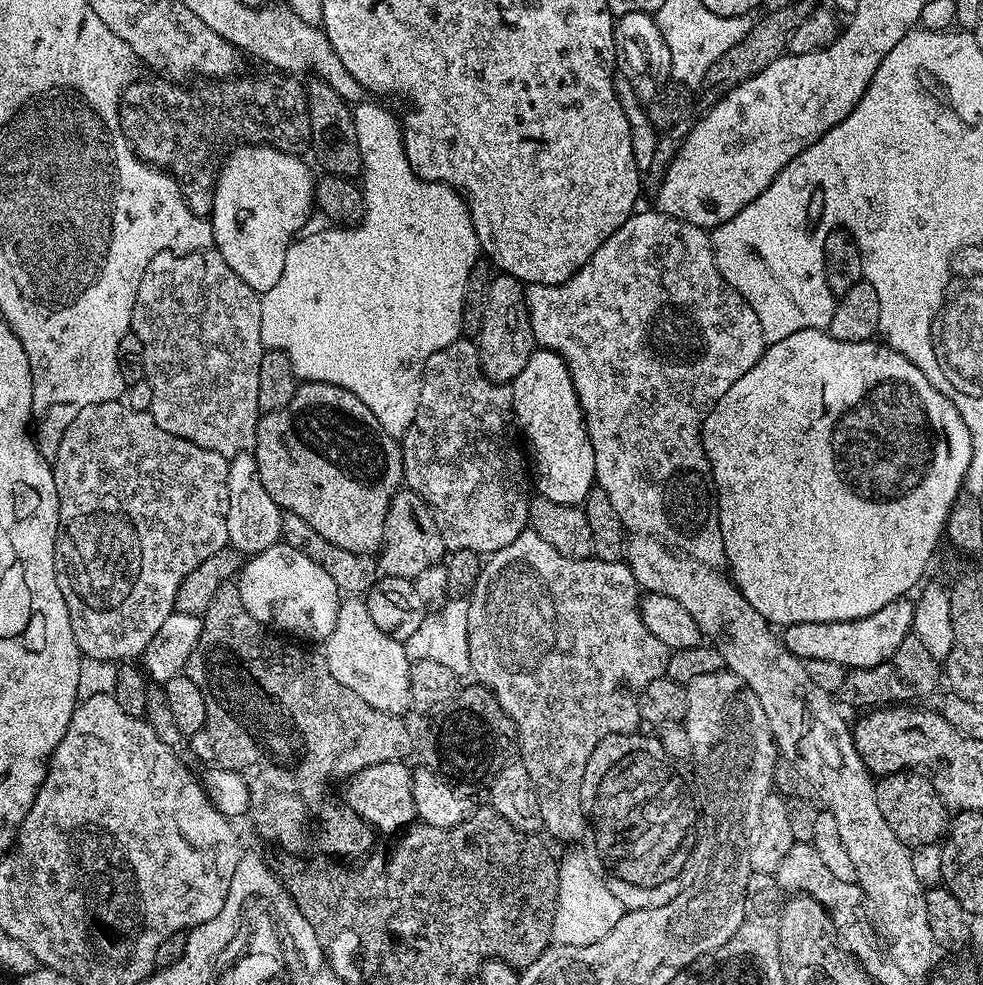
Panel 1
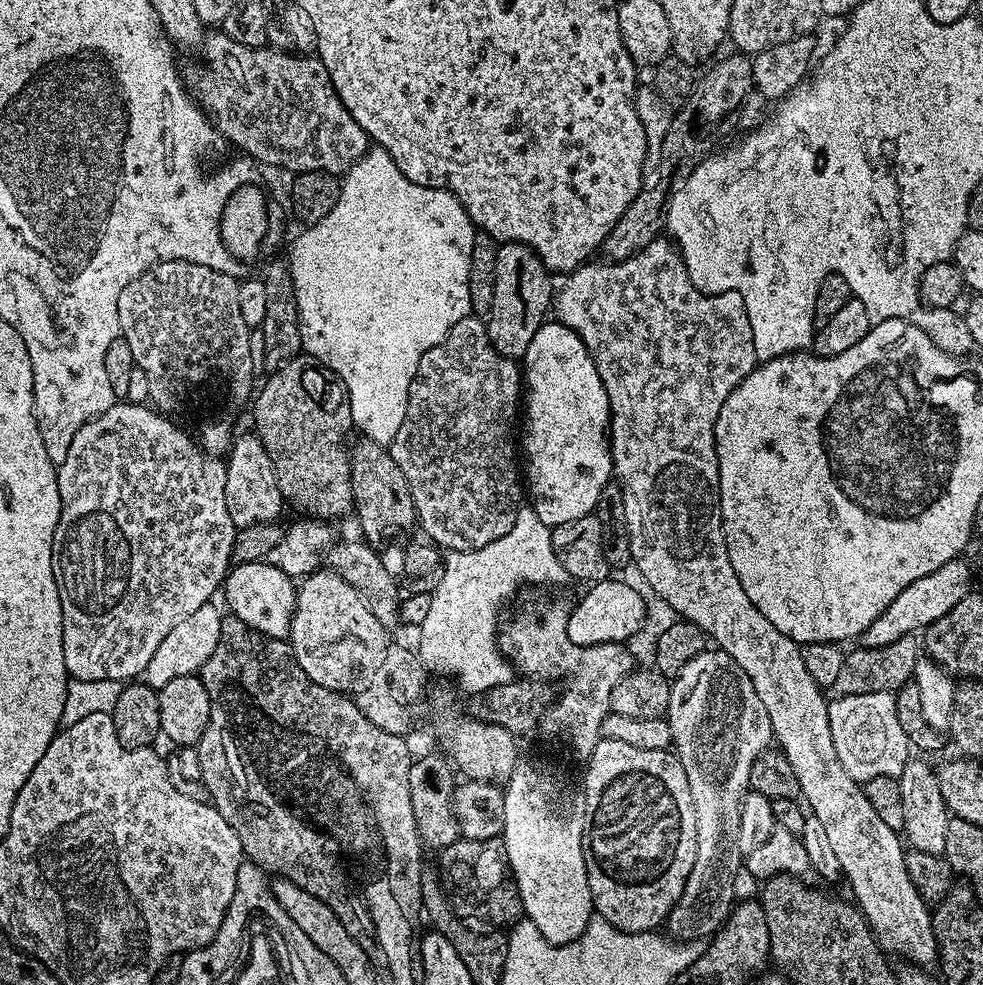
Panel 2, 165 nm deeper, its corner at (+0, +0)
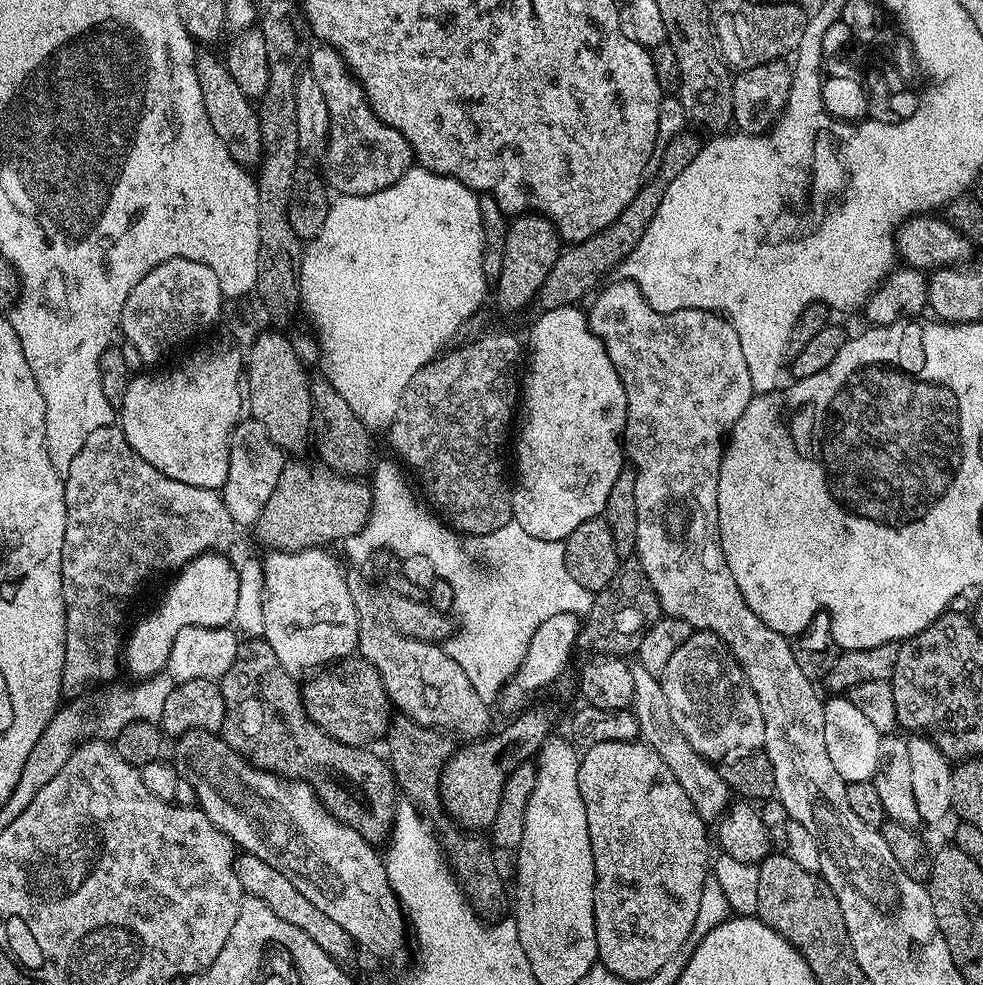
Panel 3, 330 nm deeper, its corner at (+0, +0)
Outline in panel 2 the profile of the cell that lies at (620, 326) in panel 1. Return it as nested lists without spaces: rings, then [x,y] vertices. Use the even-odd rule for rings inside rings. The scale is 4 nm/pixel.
[[[658,238],[654,242],[650,242],[650,246],[638,250],[638,254],[634,254],[625,260],[603,262],[604,264],[596,263],[581,264],[575,272],[565,279],[568,281],[561,288],[559,285],[554,296],[554,316],[559,323],[564,324],[570,330],[574,330],[574,334],[578,334],[578,338],[582,338],[582,342],[586,342],[586,350],[590,350],[590,354],[594,358],[594,366],[598,366],[598,378],[602,378],[602,386],[606,386],[610,417],[612,470],[615,483],[619,484],[622,490],[622,502],[626,506],[626,526],[628,527],[630,550],[632,551],[631,563],[636,564],[641,578],[677,612],[675,614],[677,617],[689,620],[691,624],[697,624],[719,651],[730,654],[730,658],[734,658],[734,662],[738,662],[738,666],[742,666],[742,670],[746,670],[750,682],[754,682],[754,690],[758,690],[758,698],[762,698],[762,706],[766,706],[766,714],[770,718],[775,743],[780,751],[786,754],[790,766],[794,768],[794,778],[798,778],[803,803],[810,809],[811,815],[816,816],[818,822],[822,822],[822,828],[826,830],[826,838],[829,839],[830,846],[834,849],[834,858],[838,858],[840,875],[845,881],[848,879],[848,884],[852,887],[853,897],[851,896],[851,899],[856,907],[863,912],[868,927],[879,937],[879,947],[889,953],[891,953],[890,951],[905,952],[906,955],[913,956],[916,959],[913,961],[917,965],[928,966],[928,963],[931,960],[933,963],[938,956],[936,939],[932,933],[932,912],[929,905],[918,894],[914,882],[910,882],[910,874],[906,874],[905,845],[902,843],[897,829],[886,826],[886,822],[882,822],[882,818],[878,818],[878,814],[874,814],[874,806],[870,806],[863,787],[850,779],[846,774],[846,770],[842,768],[842,762],[838,760],[838,754],[834,750],[834,741],[830,734],[829,701],[826,699],[825,693],[814,682],[814,678],[810,678],[810,673],[802,662],[801,645],[794,643],[790,638],[786,638],[786,634],[782,634],[782,630],[770,626],[770,622],[766,622],[766,618],[762,618],[762,610],[758,610],[758,606],[754,606],[754,602],[750,602],[750,598],[746,598],[746,590],[742,590],[742,582],[738,582],[738,574],[734,574],[734,566],[730,566],[730,554],[726,550],[726,538],[722,530],[720,479],[718,478],[718,454],[716,453],[714,426],[718,414],[722,410],[722,402],[726,402],[726,398],[730,398],[733,390],[756,369],[758,363],[754,354],[754,330],[750,318],[746,314],[742,294],[740,292],[723,292],[722,294],[710,296],[707,292],[698,291],[690,282],[684,259],[680,256],[679,247],[668,238]]]

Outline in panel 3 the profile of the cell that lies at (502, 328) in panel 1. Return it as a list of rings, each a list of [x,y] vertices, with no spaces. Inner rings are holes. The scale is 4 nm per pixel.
[[[525,212],[513,219],[508,226],[506,246],[502,254],[502,274],[494,281],[494,296],[508,312],[516,312],[540,295],[540,287],[550,274],[550,266],[558,262],[562,241],[558,230],[538,212]]]

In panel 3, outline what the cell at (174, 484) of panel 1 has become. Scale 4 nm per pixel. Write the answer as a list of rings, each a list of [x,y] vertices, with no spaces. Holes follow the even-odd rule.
[[[109,426],[94,430],[90,438],[74,454],[74,462],[70,462],[70,470],[64,477],[64,497],[66,498],[66,534],[62,542],[62,594],[64,595],[64,609],[66,610],[66,658],[62,666],[61,697],[80,698],[87,688],[95,684],[104,684],[116,676],[116,671],[122,668],[122,653],[126,643],[126,627],[124,628],[124,611],[128,608],[128,599],[147,582],[148,576],[156,576],[159,572],[175,574],[185,568],[190,561],[205,552],[217,554],[227,553],[228,547],[236,540],[238,526],[234,518],[230,518],[230,510],[226,510],[226,502],[223,495],[217,489],[203,488],[202,486],[186,486],[186,482],[178,482],[174,478],[166,478],[150,462],[146,462],[128,445],[124,432],[118,426]]]

